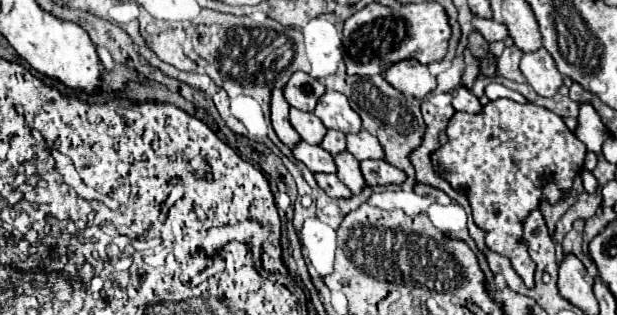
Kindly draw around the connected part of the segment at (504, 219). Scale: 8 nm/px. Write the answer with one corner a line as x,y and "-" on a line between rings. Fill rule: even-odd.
505,98
487,102
477,114
455,112
447,122
445,134
447,142
431,152
431,160
437,166
439,176
445,178
455,190
463,190
471,204
475,224
485,232
487,248
507,256
513,270
523,278
525,286
535,288
535,262
531,260
527,242
523,240
523,224
527,216
543,202
557,204
569,196
573,178
583,170
587,154
585,144
565,126
559,114
535,104
519,104

